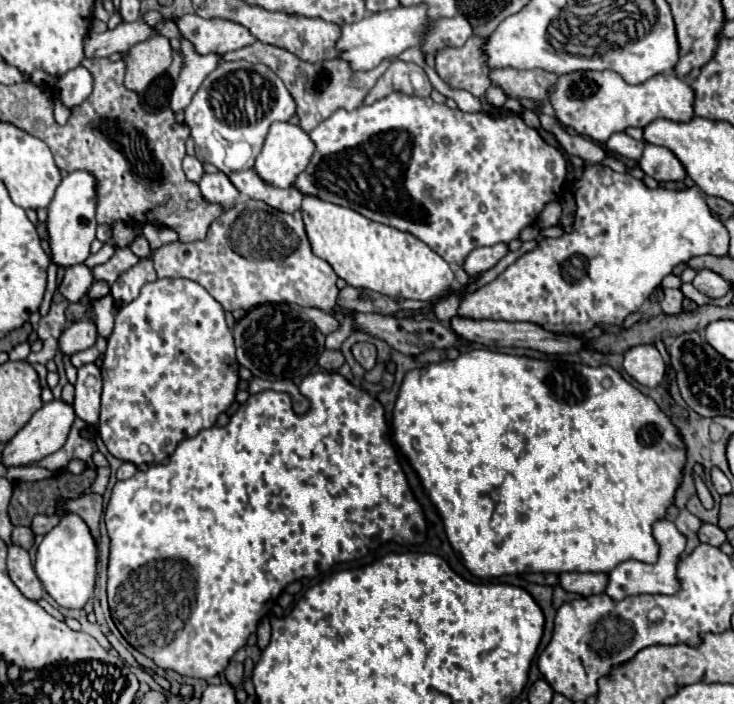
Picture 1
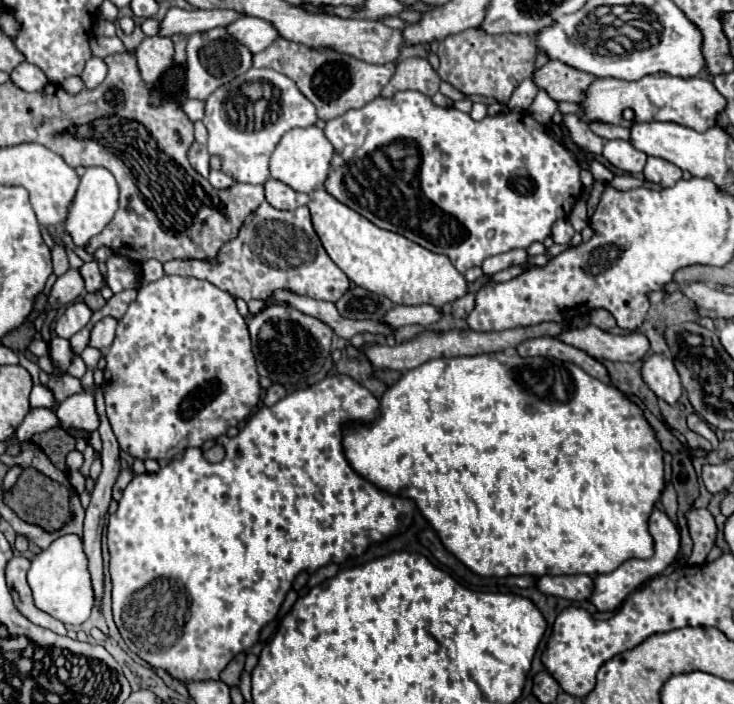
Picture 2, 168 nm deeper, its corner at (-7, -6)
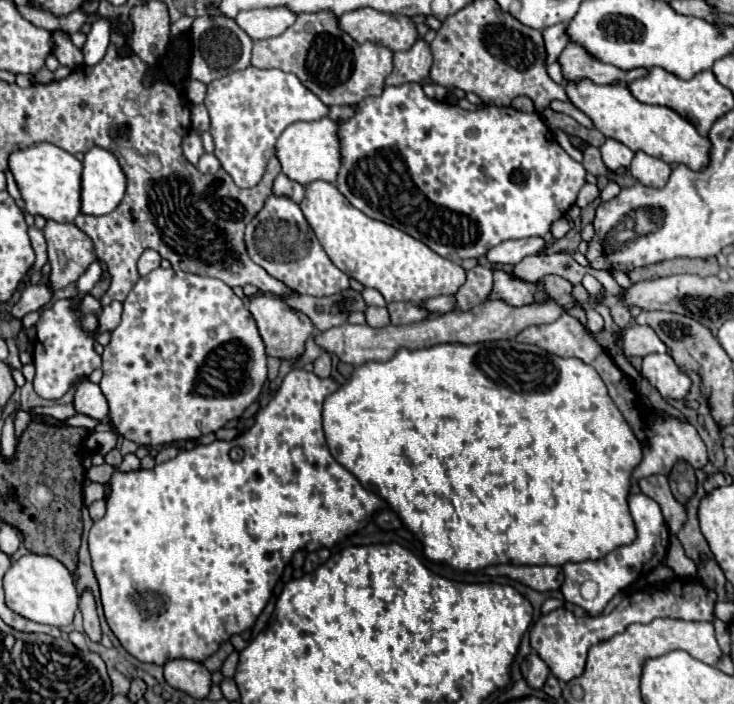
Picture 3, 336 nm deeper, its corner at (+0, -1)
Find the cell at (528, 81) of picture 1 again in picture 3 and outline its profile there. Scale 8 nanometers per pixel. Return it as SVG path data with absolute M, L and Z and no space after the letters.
M568 43L564 51L558 57L558 63L562 67L564 81L582 81L590 79L596 81L596 85L610 85L614 81L624 81L630 83L638 77L644 77L648 71L646 69L632 69L632 71L622 71L612 65L600 63L592 55L588 55L580 45Z

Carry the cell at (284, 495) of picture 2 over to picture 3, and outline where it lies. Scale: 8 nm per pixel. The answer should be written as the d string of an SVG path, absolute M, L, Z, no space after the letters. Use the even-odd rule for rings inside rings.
M292 369L278 393L272 397L272 401L260 409L254 417L254 425L250 429L246 429L242 435L238 435L232 441L214 441L210 445L198 445L190 451L180 451L174 459L156 465L154 469L138 469L138 471L130 471L130 473L120 473L114 471L110 485L112 485L112 493L108 497L108 511L106 515L96 521L90 529L90 537L88 537L88 545L90 545L90 555L92 555L92 567L100 585L100 597L102 597L102 605L104 605L104 615L106 621L112 629L112 633L118 637L120 645L134 655L138 661L142 663L154 663L154 665L166 665L168 661L174 659L188 659L188 661L196 661L202 663L204 659L208 659L210 655L214 655L220 647L220 643L228 641L232 635L244 633L248 629L254 627L258 615L262 613L262 609L266 607L266 603L272 597L272 589L278 583L284 567L290 563L292 555L296 551L318 551L318 549L334 549L338 543L342 543L346 537L350 537L352 533L364 529L364 523L368 525L382 509L388 507L388 503L384 503L376 493L368 493L360 481L356 481L356 477L352 477L352 473L348 473L328 451L326 447L326 439L324 439L324 431L322 431L322 405L324 405L324 397L328 397L328 393L334 393L340 385L332 379L320 379L314 373L308 373L304 369ZM230 447L242 447L244 449L244 459L242 461L232 461L228 457Z

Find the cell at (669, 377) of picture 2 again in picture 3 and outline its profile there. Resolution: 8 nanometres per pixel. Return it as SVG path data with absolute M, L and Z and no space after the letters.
M650 353L642 361L642 375L664 399L684 399L690 389L690 377L682 373L670 355Z

